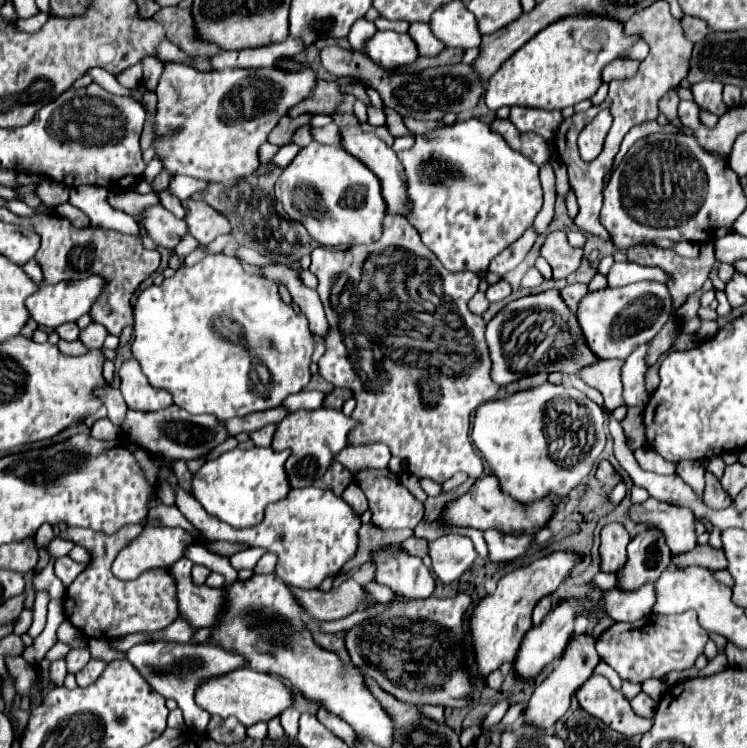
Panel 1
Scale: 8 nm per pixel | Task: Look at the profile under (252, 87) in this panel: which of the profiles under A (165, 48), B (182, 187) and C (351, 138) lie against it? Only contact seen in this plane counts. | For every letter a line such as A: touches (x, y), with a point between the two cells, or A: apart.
A: touches (176, 61)
B: touches (192, 177)
C: apart

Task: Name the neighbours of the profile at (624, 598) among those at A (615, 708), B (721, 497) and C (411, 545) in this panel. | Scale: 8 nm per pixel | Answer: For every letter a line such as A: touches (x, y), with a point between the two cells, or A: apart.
A: apart
B: apart
C: apart

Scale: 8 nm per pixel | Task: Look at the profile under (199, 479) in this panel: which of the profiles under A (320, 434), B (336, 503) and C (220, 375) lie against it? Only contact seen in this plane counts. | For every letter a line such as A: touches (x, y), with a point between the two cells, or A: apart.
A: touches (284, 463)
B: touches (232, 525)
C: apart

